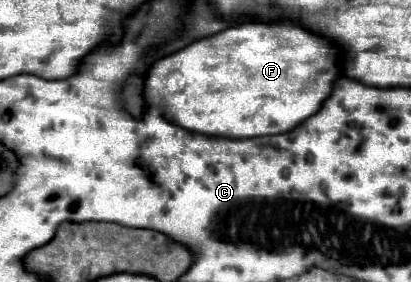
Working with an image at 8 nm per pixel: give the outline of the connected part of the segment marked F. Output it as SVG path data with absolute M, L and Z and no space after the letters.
M287 21L269 23L269 25L265 25L265 23L241 23L241 25L235 25L235 27L227 27L227 29L215 33L211 37L197 39L191 45L157 59L151 65L151 69L147 71L147 79L145 79L145 85L143 85L143 101L145 101L145 107L149 111L151 109L159 111L167 121L175 123L177 127L181 127L189 133L201 133L205 137L227 137L227 139L251 139L251 137L261 137L261 135L279 135L279 133L291 131L305 117L311 117L321 107L323 99L327 99L327 95L331 93L331 83L341 75L339 67L337 67L337 53L339 51L335 49L335 45L327 43L323 37L307 33L307 29L301 29L301 27L287 23Z

